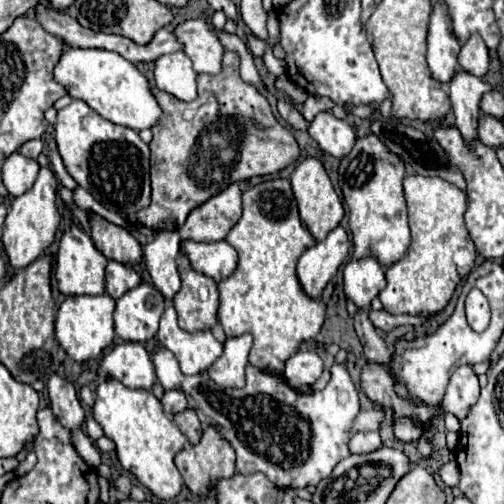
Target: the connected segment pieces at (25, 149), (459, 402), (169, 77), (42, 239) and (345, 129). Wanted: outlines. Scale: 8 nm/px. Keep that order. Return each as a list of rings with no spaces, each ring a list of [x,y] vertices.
[[[29,140],[29,142],[25,142],[25,144],[19,148],[19,152],[21,152],[23,156],[27,156],[27,158],[37,158],[37,156],[41,154],[41,150],[43,150],[43,142],[41,142],[41,140]]]
[[[459,366],[451,376],[451,382],[445,390],[441,406],[445,412],[451,412],[459,420],[463,420],[469,414],[469,408],[477,402],[477,398],[479,398],[477,376],[473,374],[471,366]]]
[[[185,52],[161,56],[155,62],[155,82],[159,90],[165,90],[179,100],[191,102],[197,98],[197,72]]]
[[[41,168],[33,188],[11,202],[11,208],[3,226],[3,238],[1,238],[11,268],[15,270],[25,268],[33,260],[37,260],[45,252],[45,248],[55,240],[55,232],[61,222],[55,200],[57,200],[57,180],[49,168]]]
[[[319,112],[315,116],[309,126],[309,134],[323,152],[335,158],[347,156],[357,140],[353,128],[345,120],[339,120],[329,112]]]

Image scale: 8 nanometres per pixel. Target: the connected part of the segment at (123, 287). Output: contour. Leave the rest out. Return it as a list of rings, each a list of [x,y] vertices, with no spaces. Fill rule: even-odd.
[[[115,260],[107,266],[107,294],[115,300],[123,296],[127,290],[141,284],[141,280],[141,274],[137,274],[131,266],[125,266]]]

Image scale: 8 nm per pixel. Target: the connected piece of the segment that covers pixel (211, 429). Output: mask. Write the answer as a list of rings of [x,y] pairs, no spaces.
[[[207,426],[201,442],[197,446],[187,444],[175,456],[175,464],[191,494],[203,496],[217,480],[235,474],[235,452],[215,426]]]

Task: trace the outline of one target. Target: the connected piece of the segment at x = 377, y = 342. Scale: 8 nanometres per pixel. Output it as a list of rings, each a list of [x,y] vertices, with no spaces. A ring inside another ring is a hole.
[[[359,310],[357,316],[353,318],[355,322],[355,330],[357,330],[357,336],[365,348],[365,358],[367,362],[371,364],[381,364],[381,366],[391,366],[391,352],[387,348],[387,344],[383,342],[383,338],[377,336],[375,332],[375,326],[371,324],[369,316],[367,316],[367,310]]]

